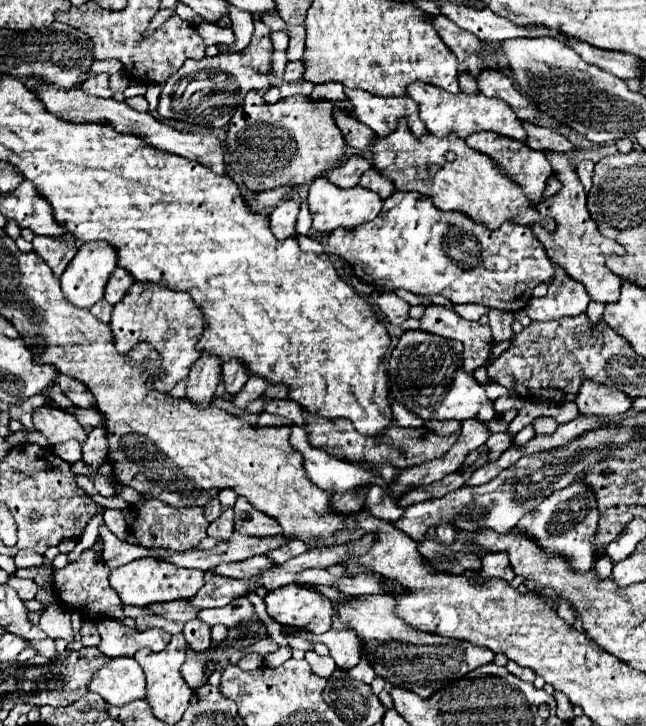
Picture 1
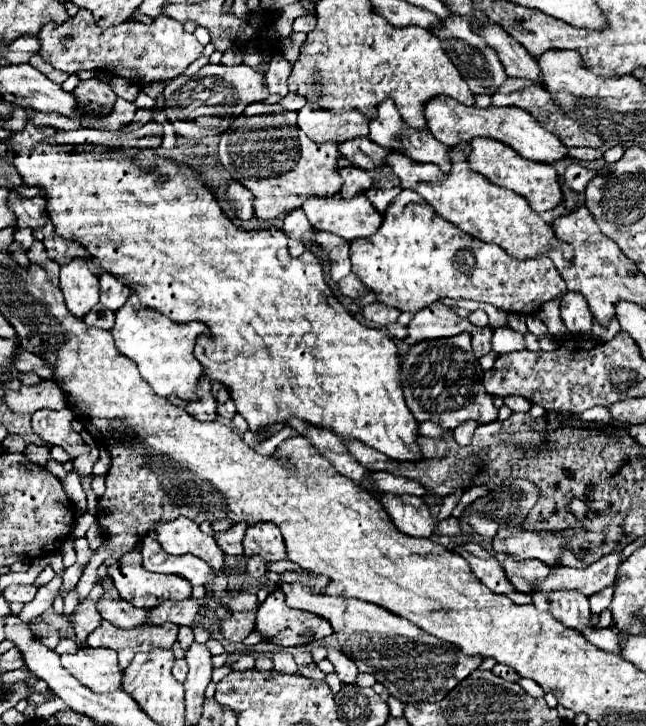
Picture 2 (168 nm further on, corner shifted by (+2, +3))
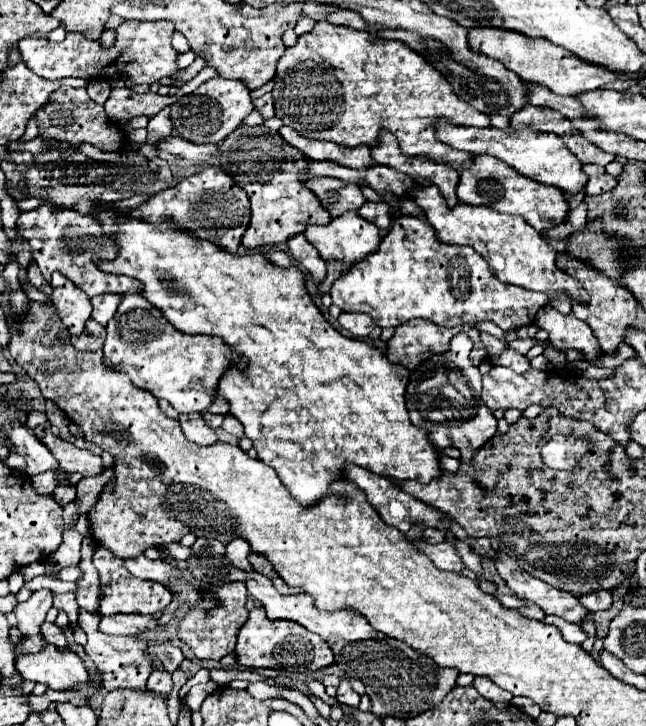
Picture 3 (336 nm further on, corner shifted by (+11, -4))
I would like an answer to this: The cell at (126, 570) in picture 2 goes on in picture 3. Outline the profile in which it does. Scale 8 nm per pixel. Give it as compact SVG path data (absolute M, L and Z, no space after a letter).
M96 548L94 566L100 574L100 584L102 584L102 600L100 600L100 614L102 616L110 616L110 614L156 614L156 612L162 612L172 602L172 592L166 586L162 586L160 582L140 580L140 578L132 576L128 572L126 564L104 548Z

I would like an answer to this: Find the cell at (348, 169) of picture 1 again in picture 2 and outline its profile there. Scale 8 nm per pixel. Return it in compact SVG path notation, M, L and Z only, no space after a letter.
M353 165L343 167L339 175L343 177L343 189L341 189L343 199L351 199L359 193L365 193L369 187L373 187L373 177L359 167L353 167Z

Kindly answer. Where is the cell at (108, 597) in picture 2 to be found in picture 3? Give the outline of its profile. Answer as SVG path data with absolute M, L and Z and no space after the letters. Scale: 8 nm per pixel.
M86 536L82 540L82 560L80 560L80 568L84 572L84 576L76 582L78 590L76 590L76 602L82 610L98 614L100 608L100 578L96 574L96 568L92 566L92 554L96 552L96 542L92 542L90 536Z

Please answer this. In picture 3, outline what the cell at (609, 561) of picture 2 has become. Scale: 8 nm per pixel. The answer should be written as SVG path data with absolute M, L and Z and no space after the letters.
M596 590L596 592L590 592L590 594L584 594L578 598L582 602L584 608L596 612L596 610L606 610L610 608L612 604L612 594L608 590Z

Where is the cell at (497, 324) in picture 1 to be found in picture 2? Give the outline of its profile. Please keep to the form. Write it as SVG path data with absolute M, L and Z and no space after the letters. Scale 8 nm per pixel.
M499 327L493 333L493 351L495 355L507 355L513 351L523 351L525 349L525 339L521 333L509 329L509 327Z

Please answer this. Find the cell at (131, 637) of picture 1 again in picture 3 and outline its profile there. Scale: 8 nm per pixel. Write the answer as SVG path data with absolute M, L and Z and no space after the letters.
M79 610L79 624L84 628L84 632L88 634L88 642L84 646L84 652L92 658L92 662L96 664L96 668L102 674L102 684L106 690L114 690L114 688L146 688L146 680L152 674L152 656L148 654L148 642L140 640L140 638L130 638L130 636L108 636L102 634L98 624L100 624L100 616Z

